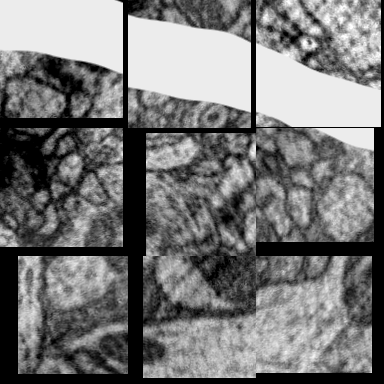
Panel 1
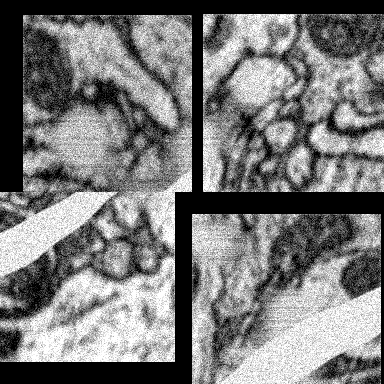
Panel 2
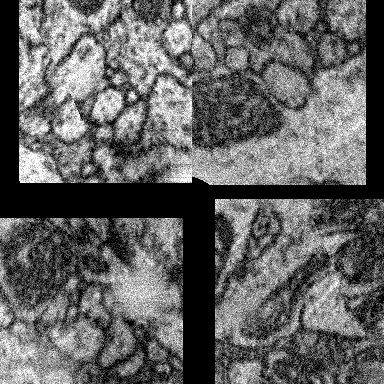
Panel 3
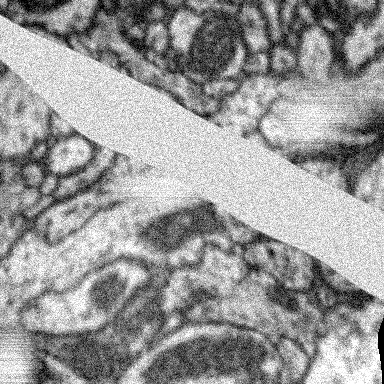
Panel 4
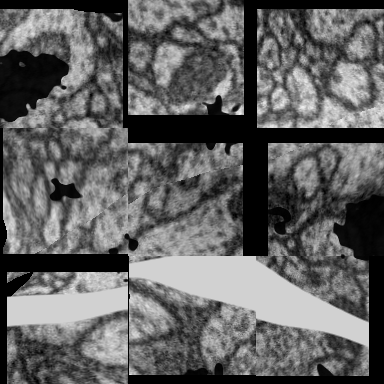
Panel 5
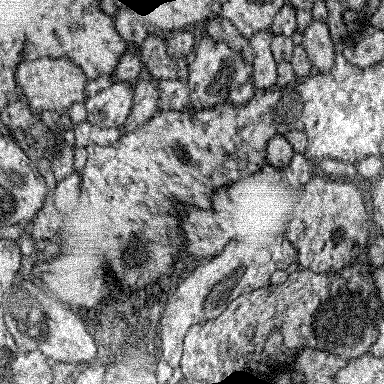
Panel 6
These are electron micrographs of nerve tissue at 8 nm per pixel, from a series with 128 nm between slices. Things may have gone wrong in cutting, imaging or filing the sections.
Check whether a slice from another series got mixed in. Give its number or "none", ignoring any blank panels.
none

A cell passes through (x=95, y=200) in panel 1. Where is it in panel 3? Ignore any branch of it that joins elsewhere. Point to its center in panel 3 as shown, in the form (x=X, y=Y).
(x=130, y=123)

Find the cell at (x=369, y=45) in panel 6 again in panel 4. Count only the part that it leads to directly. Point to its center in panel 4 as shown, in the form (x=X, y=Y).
(x=370, y=34)

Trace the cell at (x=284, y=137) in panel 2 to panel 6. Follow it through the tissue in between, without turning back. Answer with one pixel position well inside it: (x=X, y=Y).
(x=109, y=109)

